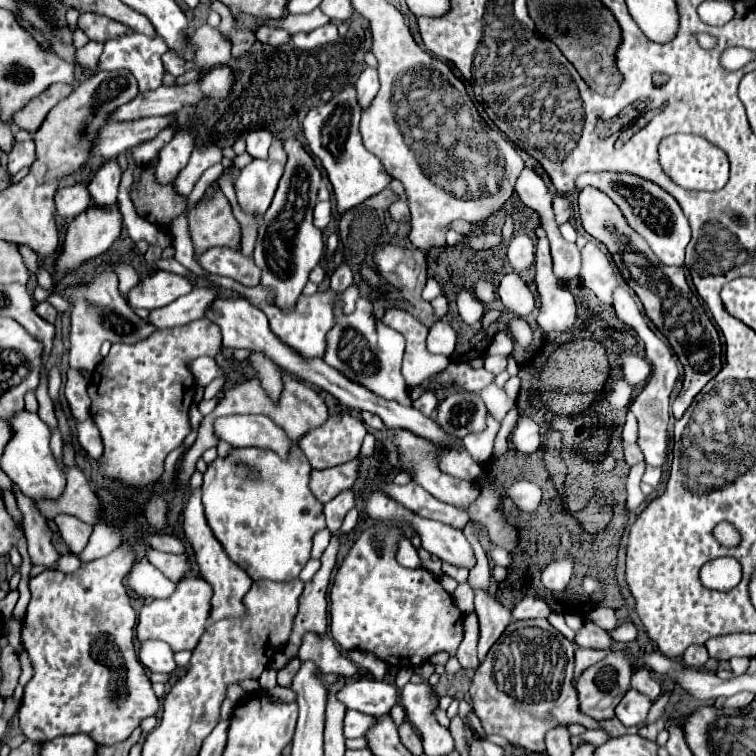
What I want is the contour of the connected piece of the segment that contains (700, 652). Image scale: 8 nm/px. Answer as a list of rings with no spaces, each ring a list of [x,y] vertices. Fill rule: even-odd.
[[[690,645],[682,655],[682,663],[688,667],[702,669],[706,661],[708,661],[708,649],[704,645]]]

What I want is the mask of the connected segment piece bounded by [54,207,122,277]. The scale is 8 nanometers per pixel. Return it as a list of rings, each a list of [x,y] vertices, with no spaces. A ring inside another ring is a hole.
[[[88,207],[82,215],[78,215],[68,225],[64,245],[62,245],[62,253],[54,263],[54,269],[56,269],[54,277],[64,277],[66,273],[78,269],[82,263],[86,263],[88,259],[94,259],[94,257],[102,255],[104,251],[108,251],[108,247],[118,239],[120,229],[122,229],[120,209],[118,211],[102,211],[102,209],[96,209],[96,207]]]

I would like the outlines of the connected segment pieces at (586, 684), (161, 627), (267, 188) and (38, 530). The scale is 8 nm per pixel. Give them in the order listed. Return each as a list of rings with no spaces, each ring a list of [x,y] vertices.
[[[610,651],[598,665],[590,667],[584,671],[584,675],[576,683],[578,691],[578,701],[580,701],[580,711],[594,721],[604,721],[614,717],[614,709],[620,703],[622,695],[630,687],[630,677],[632,677],[632,663],[624,651]]]
[[[186,577],[178,581],[176,591],[166,599],[154,599],[152,603],[144,605],[136,625],[136,637],[142,639],[160,639],[166,641],[172,651],[192,651],[200,641],[202,633],[206,631],[208,617],[210,617],[210,599],[212,587],[202,577]]]
[[[276,137],[272,141],[268,159],[254,159],[248,167],[240,171],[234,189],[242,211],[246,213],[258,211],[260,215],[266,213],[266,209],[272,203],[274,191],[278,189],[278,181],[284,173],[284,165],[286,165],[284,139]]]
[[[14,487],[14,495],[24,515],[24,535],[28,541],[28,553],[30,553],[32,565],[54,567],[58,559],[58,551],[50,543],[52,531],[48,527],[48,521],[38,513],[32,499],[26,499],[26,495],[18,493],[18,487]]]

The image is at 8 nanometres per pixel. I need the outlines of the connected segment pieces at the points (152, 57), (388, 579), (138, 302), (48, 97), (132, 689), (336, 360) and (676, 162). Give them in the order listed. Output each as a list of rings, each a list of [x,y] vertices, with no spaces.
[[[140,33],[122,35],[122,39],[112,39],[104,45],[104,53],[100,57],[102,69],[128,69],[136,81],[140,91],[152,91],[162,85],[162,53],[166,53],[166,43],[158,37],[148,37]]]
[[[374,523],[360,533],[332,585],[330,633],[344,651],[370,651],[390,667],[412,669],[438,651],[456,655],[464,615],[454,609],[438,577],[426,569],[406,569],[396,561],[396,545],[402,537],[404,531],[392,523]]]
[[[158,271],[154,275],[144,275],[136,287],[130,289],[130,307],[142,307],[142,309],[158,309],[174,299],[186,295],[192,291],[192,285],[176,273]]]
[[[54,83],[50,85],[46,91],[42,91],[40,95],[36,95],[34,99],[30,99],[26,103],[26,107],[22,107],[20,111],[14,113],[14,123],[20,129],[26,129],[30,133],[36,133],[38,127],[42,125],[42,121],[46,119],[48,111],[64,97],[68,97],[74,91],[74,85],[70,83]]]
[[[124,543],[120,545],[118,549],[114,549],[110,555],[106,557],[100,557],[100,559],[94,559],[94,561],[88,561],[88,563],[82,563],[78,571],[74,573],[60,573],[60,571],[44,571],[36,577],[30,579],[30,591],[32,591],[32,599],[30,599],[30,605],[28,605],[28,611],[26,611],[26,617],[24,617],[24,625],[22,625],[22,643],[32,659],[32,665],[34,665],[34,677],[32,681],[24,687],[24,699],[22,699],[22,705],[20,705],[20,725],[22,725],[22,731],[26,731],[26,739],[30,741],[50,741],[54,737],[60,737],[60,735],[74,735],[74,733],[86,733],[90,735],[98,745],[114,745],[114,743],[120,743],[124,739],[130,737],[130,733],[140,727],[140,721],[150,717],[150,715],[156,715],[158,707],[160,707],[160,701],[158,697],[154,695],[152,691],[152,685],[150,685],[150,679],[146,677],[146,671],[142,667],[142,663],[138,663],[138,657],[136,657],[136,649],[134,649],[134,625],[136,625],[136,613],[130,605],[130,597],[128,597],[128,591],[126,591],[126,585],[124,585],[124,577],[130,573],[132,569],[132,563],[136,559],[136,551],[134,551],[134,545],[132,543]]]
[[[360,297],[354,313],[338,313],[338,323],[328,335],[328,351],[324,355],[324,361],[350,381],[372,391],[374,395],[386,401],[398,401],[404,407],[412,407],[408,385],[400,373],[402,353],[404,337],[398,331],[388,329],[378,319],[374,319],[374,309],[370,307],[370,301],[366,297]]]
[[[675,134],[660,143],[660,163],[664,171],[686,189],[716,191],[729,180],[730,165],[726,153],[704,138],[692,134]]]

